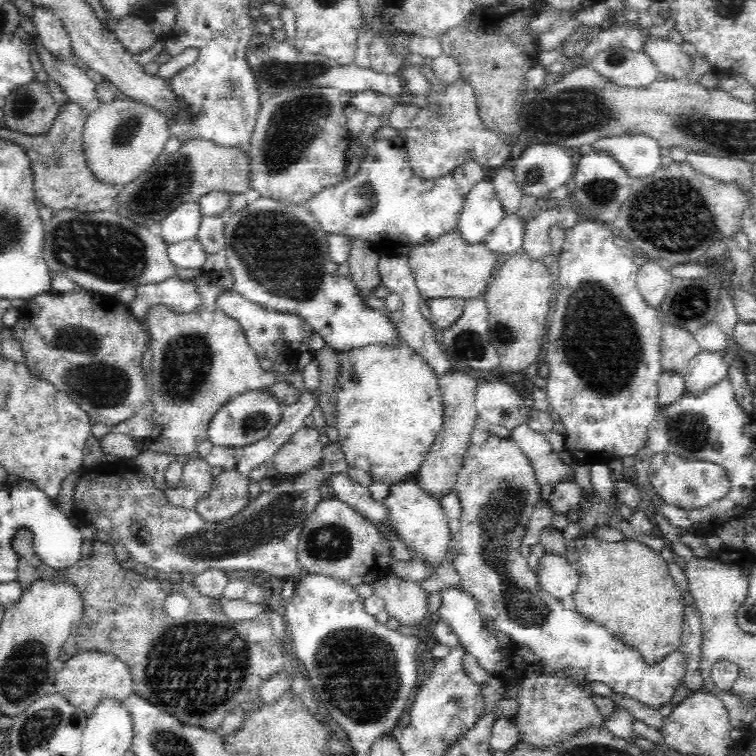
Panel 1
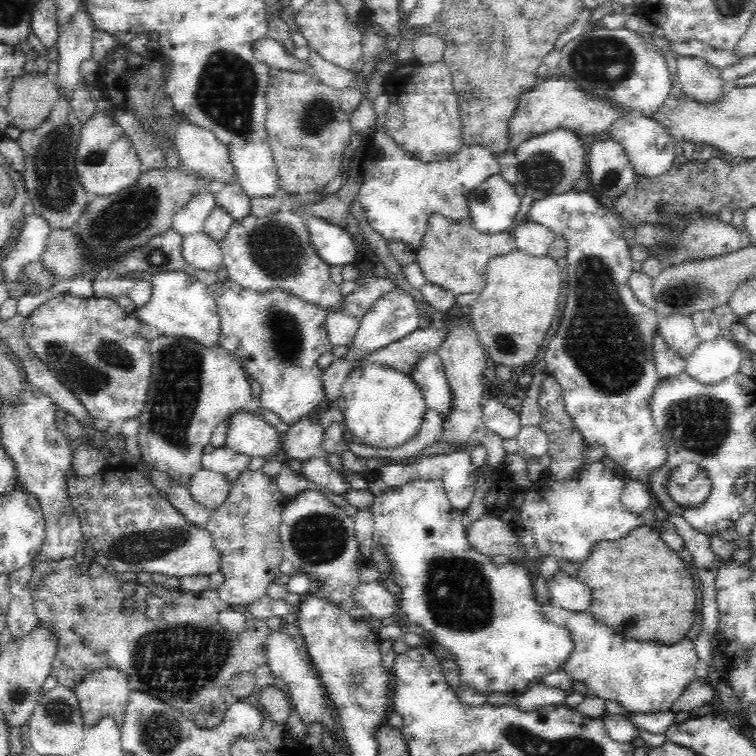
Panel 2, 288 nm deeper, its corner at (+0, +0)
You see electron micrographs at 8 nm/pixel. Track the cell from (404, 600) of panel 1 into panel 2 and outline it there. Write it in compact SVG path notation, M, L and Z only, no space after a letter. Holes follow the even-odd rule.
M380 580L360 584L354 592L354 600L364 606L368 618L384 620L400 612L400 596L392 594Z

